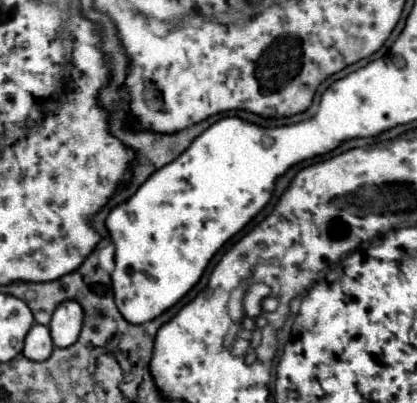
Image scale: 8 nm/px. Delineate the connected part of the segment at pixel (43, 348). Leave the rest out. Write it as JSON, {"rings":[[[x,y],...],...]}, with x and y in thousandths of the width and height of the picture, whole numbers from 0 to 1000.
{"rings":[[[84,804],[65,839],[60,839],[60,864],[55,864],[55,878],[70,888],[70,893],[84,893],[84,898],[98,898],[98,893],[113,893],[127,873],[127,844],[118,834],[118,814],[103,809],[103,804]]]}

